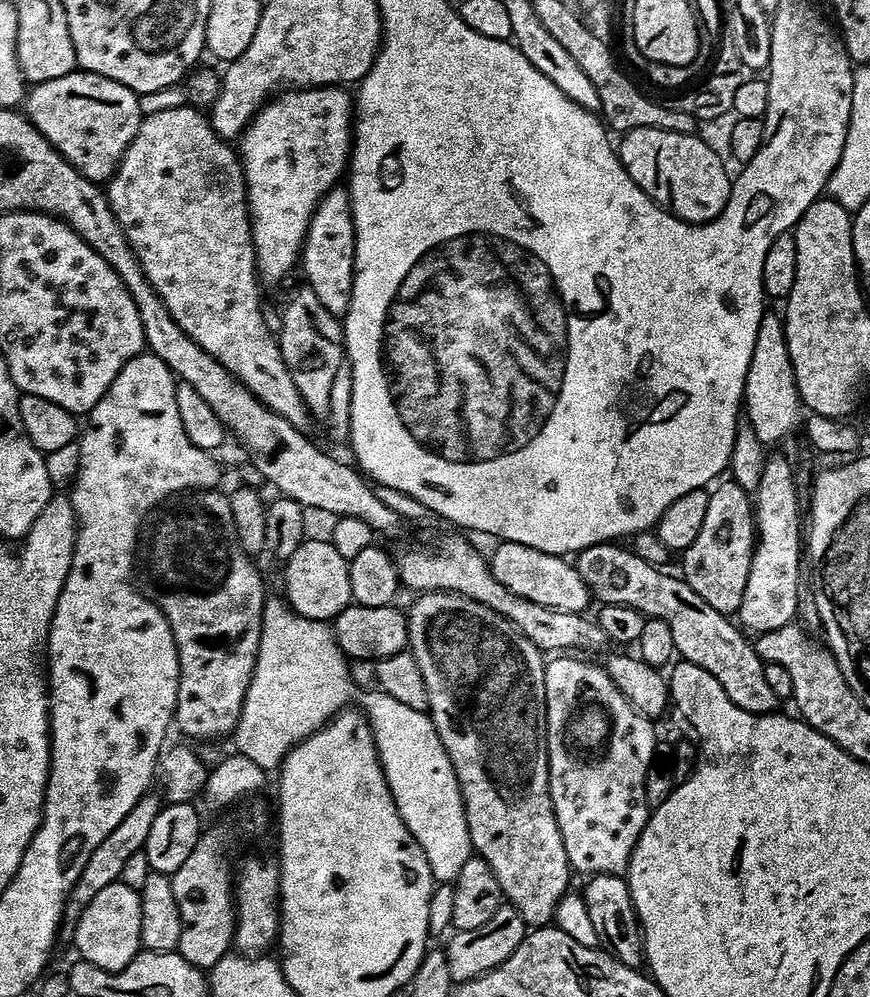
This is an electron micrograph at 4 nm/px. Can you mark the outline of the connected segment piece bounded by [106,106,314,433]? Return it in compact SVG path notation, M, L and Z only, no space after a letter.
M185 106L174 110L158 110L158 114L150 114L141 119L138 134L134 134L134 138L128 149L124 151L124 157L121 158L120 165L117 166L112 179L107 181L106 191L110 206L126 234L150 286L154 286L154 290L162 298L162 302L166 302L166 310L170 310L174 322L178 322L178 326L182 326L182 330L186 330L186 334L190 334L190 338L194 338L194 342L198 342L198 346L202 346L202 350L206 350L206 354L210 354L219 364L226 366L230 375L241 380L271 412L276 412L282 418L286 418L286 422L290 422L290 426L294 426L299 432L307 433L311 424L314 423L314 417L309 412L306 402L302 402L302 394L298 394L298 386L294 386L294 378L290 378L290 370L286 370L286 362L282 358L279 339L274 335L273 329L272 332L268 329L268 324L264 321L264 312L260 309L261 285L258 283L256 271L256 251L252 245L252 221L248 219L248 188L244 184L244 167L240 165L237 149L229 141L223 140L212 129L211 119L199 107Z

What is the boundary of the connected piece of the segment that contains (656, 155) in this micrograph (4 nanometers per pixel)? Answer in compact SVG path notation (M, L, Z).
M632 128L618 140L618 155L626 174L634 178L646 195L679 220L688 224L705 224L723 212L732 180L723 168L723 160L710 150L699 135L671 132L665 128Z

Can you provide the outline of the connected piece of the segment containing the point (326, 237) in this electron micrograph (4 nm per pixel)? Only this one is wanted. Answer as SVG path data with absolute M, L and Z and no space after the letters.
M347 187L332 188L312 211L304 247L300 250L299 267L304 267L306 287L314 290L318 302L341 318L348 315L354 278L356 277L356 227L352 217L352 195Z

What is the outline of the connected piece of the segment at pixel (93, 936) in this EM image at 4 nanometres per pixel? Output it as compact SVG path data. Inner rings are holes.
M108 882L92 896L92 901L76 920L76 948L79 959L89 960L102 970L122 970L141 951L142 906L137 889L119 882Z

